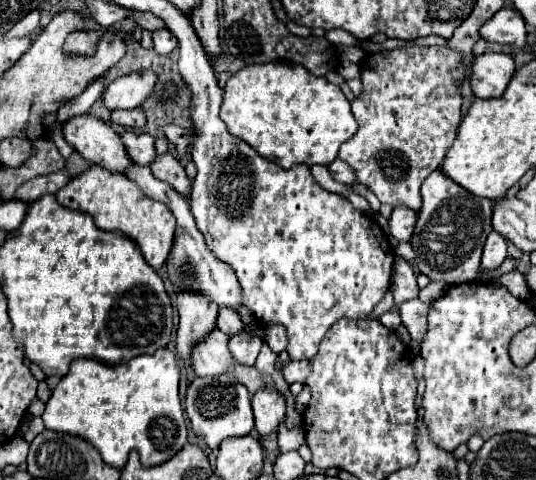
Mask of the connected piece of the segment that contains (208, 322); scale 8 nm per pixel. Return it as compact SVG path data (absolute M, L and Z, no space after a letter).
M191 292L177 294L177 312L179 312L179 328L177 328L177 354L187 370L187 382L195 378L193 372L193 348L205 340L205 334L217 326L217 304L207 298Z

